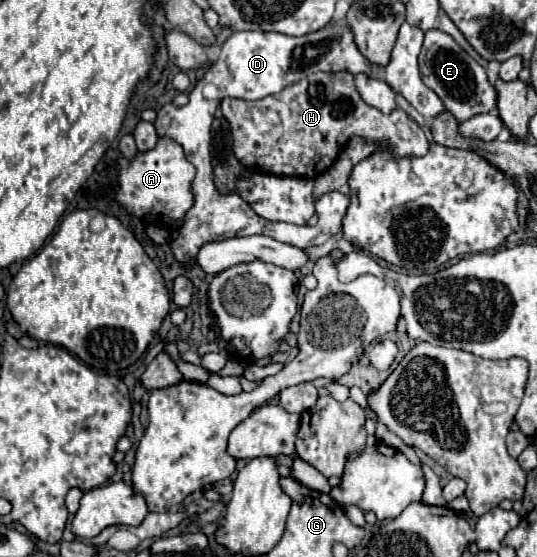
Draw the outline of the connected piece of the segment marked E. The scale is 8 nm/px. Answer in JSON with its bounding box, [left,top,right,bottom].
[419,28,497,122]

